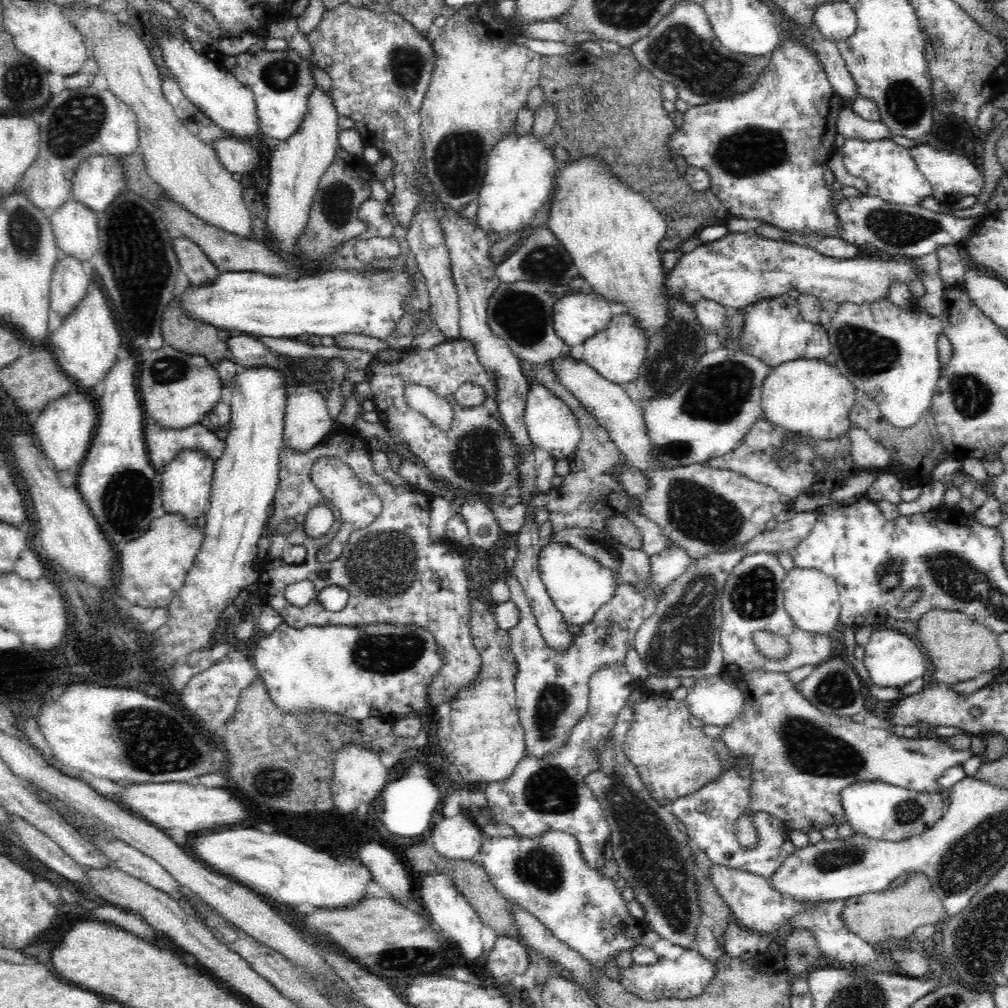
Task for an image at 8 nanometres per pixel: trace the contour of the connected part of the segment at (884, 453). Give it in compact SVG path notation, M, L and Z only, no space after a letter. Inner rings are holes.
M852 424L847 435L850 437L850 455L856 465L866 470L888 466L890 451L876 442L866 430Z

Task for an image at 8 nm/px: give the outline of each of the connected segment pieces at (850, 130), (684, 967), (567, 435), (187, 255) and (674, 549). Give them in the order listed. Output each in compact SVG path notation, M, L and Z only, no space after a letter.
M844 107L837 118L837 131L841 137L872 142L872 140L888 139L906 148L914 146L914 139L892 134L890 129L879 120L872 122L864 120L853 112L852 109Z
M696 947L684 952L677 961L668 960L659 957L660 962L648 964L648 966L632 963L628 968L621 968L618 972L618 982L624 988L635 994L638 998L644 998L648 1001L654 1001L662 998L694 998L702 994L704 988L710 984L711 979L716 973L718 960L714 962L704 959L698 953Z
M534 382L529 386L523 420L530 440L554 458L567 458L580 442L581 428L576 415L562 399L558 398L552 390L542 386L540 382Z
M174 238L173 248L179 266L190 279L190 285L199 287L214 284L214 280L220 276L220 272L212 260L188 238Z
M673 542L659 554L650 557L649 586L653 590L664 591L678 576L686 572L692 560L688 553L678 548Z

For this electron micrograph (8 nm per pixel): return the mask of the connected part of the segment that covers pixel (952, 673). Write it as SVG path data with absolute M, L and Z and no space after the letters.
M930 609L917 620L920 646L928 652L928 664L938 674L953 682L964 682L990 672L1002 662L1002 649L997 634L989 628L972 622L964 613L944 609Z

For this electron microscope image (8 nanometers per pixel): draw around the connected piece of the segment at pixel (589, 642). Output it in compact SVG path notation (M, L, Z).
M512 572L504 579L511 592L510 600L517 603L519 612L518 624L507 630L510 650L518 665L515 675L516 706L525 731L526 755L540 759L559 750L567 742L574 726L588 713L592 674L604 664L624 662L628 648L633 646L636 630L654 614L657 602L651 596L650 589L618 585L614 596L596 611L592 620L579 626L578 633L573 634L572 646L565 653L558 653L543 640L521 582Z

